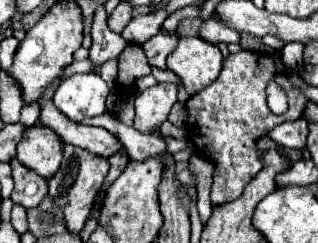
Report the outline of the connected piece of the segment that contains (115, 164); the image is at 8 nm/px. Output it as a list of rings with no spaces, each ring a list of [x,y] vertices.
[[[116,153],[116,155],[112,155],[112,157],[108,159],[108,163],[110,163],[110,171],[108,171],[108,175],[106,175],[104,183],[102,183],[102,189],[100,189],[98,193],[102,193],[104,189],[108,189],[108,187],[112,185],[112,181],[126,169],[126,165],[128,165],[128,157]]]

